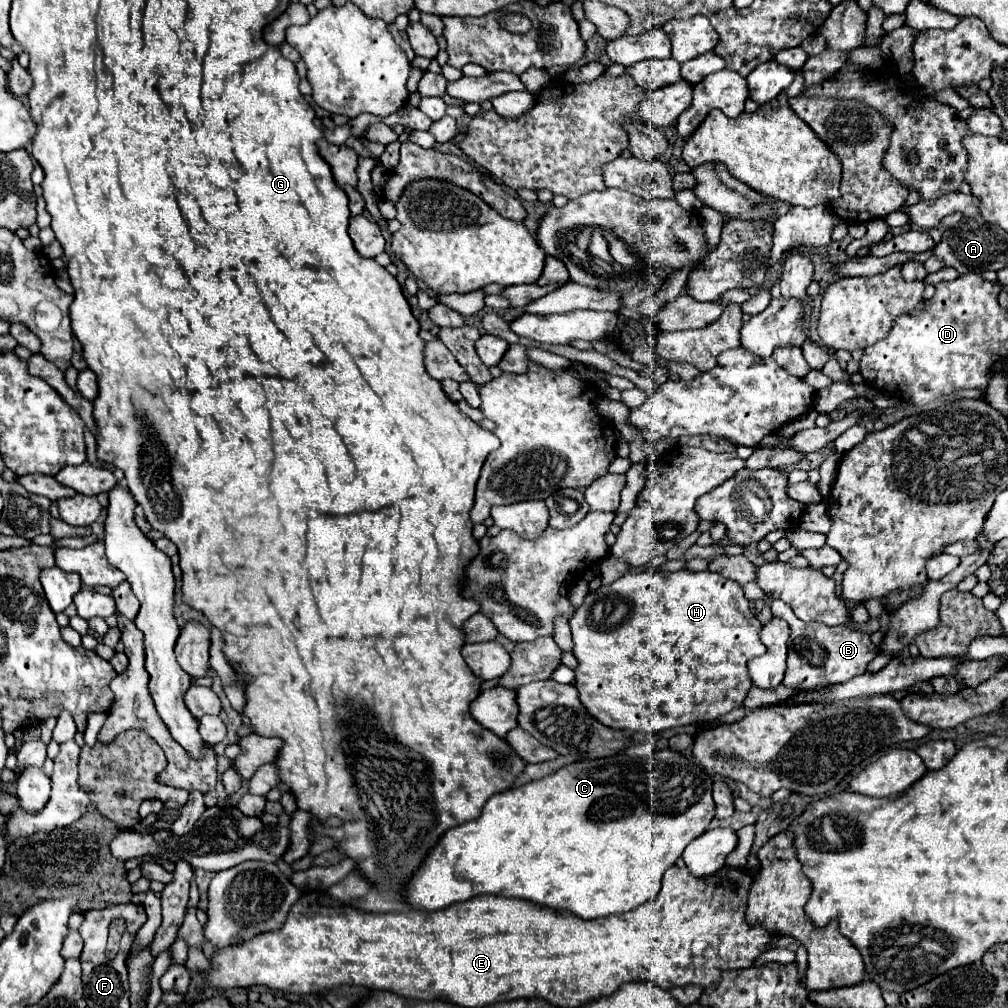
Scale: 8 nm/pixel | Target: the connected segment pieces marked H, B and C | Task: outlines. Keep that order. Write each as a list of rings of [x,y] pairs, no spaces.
[[[708,570],[628,572],[620,580],[590,592],[570,620],[570,628],[574,656],[578,660],[574,686],[586,710],[604,726],[650,736],[658,736],[678,726],[716,720],[740,708],[752,688],[746,662],[766,652],[758,636],[762,624],[750,614],[750,604],[742,588]]]
[[[782,600],[772,602],[772,614],[780,616],[790,626],[790,638],[788,638],[788,660],[786,660],[786,674],[782,684],[792,688],[816,688],[826,684],[842,684],[858,674],[866,672],[866,666],[874,660],[874,656],[880,652],[872,640],[870,634],[854,630],[850,626],[826,626],[822,622],[802,622],[794,616],[792,608],[784,604]]]
[[[670,748],[650,752],[650,756],[644,756],[644,758],[630,758],[622,752],[622,754],[604,758],[604,760],[572,762],[572,764],[560,768],[558,772],[554,772],[554,774],[542,778],[542,780],[534,780],[534,782],[528,782],[524,786],[510,788],[508,792],[502,792],[502,794],[494,794],[484,804],[480,818],[464,822],[456,828],[450,828],[442,836],[438,846],[430,852],[426,862],[420,866],[418,874],[408,882],[406,900],[418,910],[420,908],[440,910],[440,908],[456,904],[456,902],[466,902],[466,900],[470,900],[478,894],[498,894],[498,896],[506,896],[506,898],[524,898],[524,900],[530,900],[534,904],[548,906],[548,908],[554,908],[554,910],[566,910],[566,912],[572,912],[572,914],[576,914],[584,920],[610,916],[610,914],[622,914],[622,912],[634,910],[636,906],[652,900],[660,892],[662,874],[670,866],[674,866],[674,862],[682,856],[684,848],[694,838],[698,838],[700,834],[706,832],[714,814],[716,814],[716,804],[712,800],[712,778],[698,764],[690,762],[684,754],[674,752]]]

